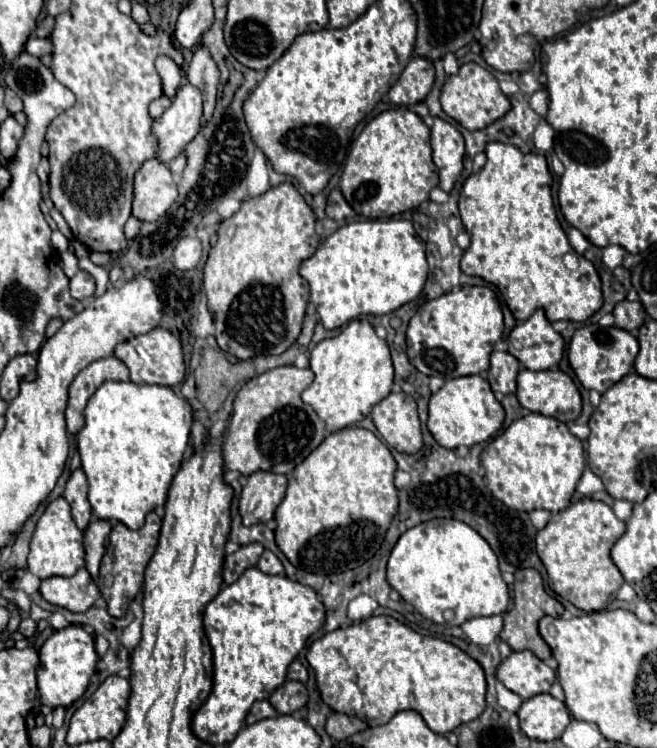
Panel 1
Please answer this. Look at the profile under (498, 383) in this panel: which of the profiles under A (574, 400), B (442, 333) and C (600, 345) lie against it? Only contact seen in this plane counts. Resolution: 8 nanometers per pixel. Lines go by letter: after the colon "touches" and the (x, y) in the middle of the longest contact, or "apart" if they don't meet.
A: touches (516, 379)
B: touches (489, 362)
C: apart

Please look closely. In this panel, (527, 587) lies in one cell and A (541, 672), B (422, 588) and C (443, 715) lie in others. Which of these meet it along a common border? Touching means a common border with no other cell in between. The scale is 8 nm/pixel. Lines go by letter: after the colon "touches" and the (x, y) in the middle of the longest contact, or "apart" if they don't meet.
A: touches (532, 653)
B: touches (510, 595)
C: apart

